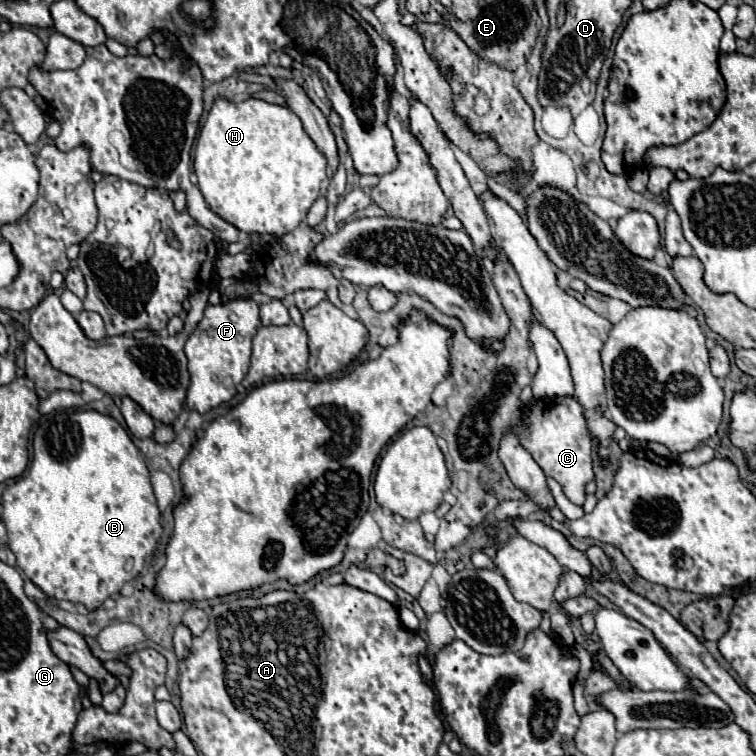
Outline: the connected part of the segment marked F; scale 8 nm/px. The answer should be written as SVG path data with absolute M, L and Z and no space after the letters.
M231 299L227 303L207 305L203 319L185 343L191 373L191 385L187 391L189 409L207 413L237 393L237 385L249 369L251 339L259 327L259 305L253 299Z

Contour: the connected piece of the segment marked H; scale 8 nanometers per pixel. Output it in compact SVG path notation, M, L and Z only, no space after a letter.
M217 99L215 105L211 107L209 111L209 117L199 133L199 139L197 139L197 149L195 149L195 161L193 161L193 167L195 167L195 175L199 179L199 189L209 205L209 209L213 213L217 213L221 219L225 219L227 223L231 223L233 227L237 227L239 231L245 231L245 233L257 233L257 235L275 235L275 237L283 237L287 233L291 233L303 219L305 219L305 213L309 211L309 207L315 203L315 199L321 195L321 183L323 179L327 177L327 159L323 157L323 153L319 153L319 149L315 147L315 143L311 141L311 137L305 133L303 125L301 125L301 119L289 109L289 107L283 107L283 105L271 105L271 103L265 103L261 99L245 99L241 103L231 103L227 99Z

